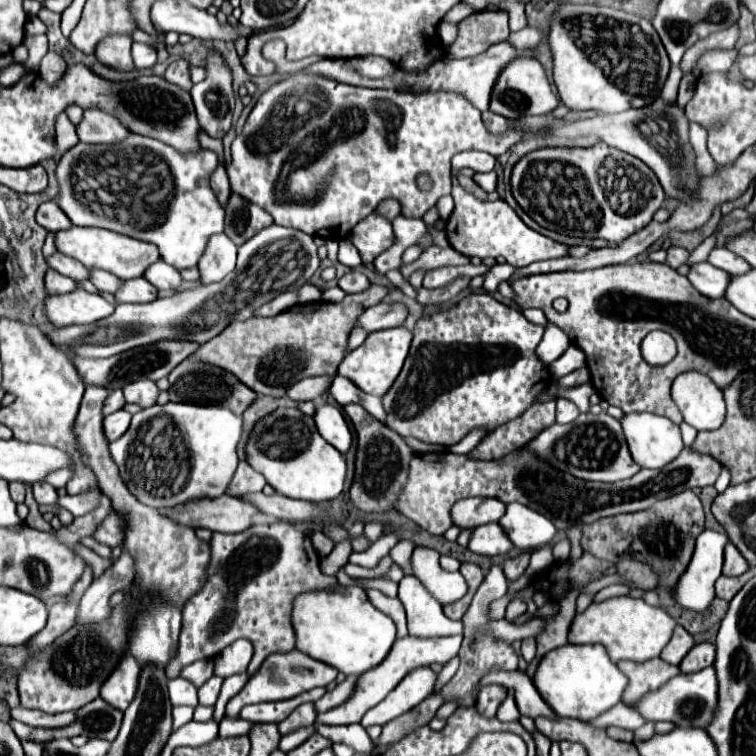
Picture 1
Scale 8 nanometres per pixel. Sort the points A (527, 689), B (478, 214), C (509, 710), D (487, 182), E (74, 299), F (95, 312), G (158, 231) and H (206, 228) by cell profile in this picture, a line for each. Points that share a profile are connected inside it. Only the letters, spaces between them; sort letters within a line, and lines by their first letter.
A
B
C
D
E F
G H

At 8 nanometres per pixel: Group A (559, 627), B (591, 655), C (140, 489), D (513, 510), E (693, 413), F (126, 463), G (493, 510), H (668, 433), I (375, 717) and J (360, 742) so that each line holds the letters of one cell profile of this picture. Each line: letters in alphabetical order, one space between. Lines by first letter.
A
B
C F
D
E
G
H
I
J

